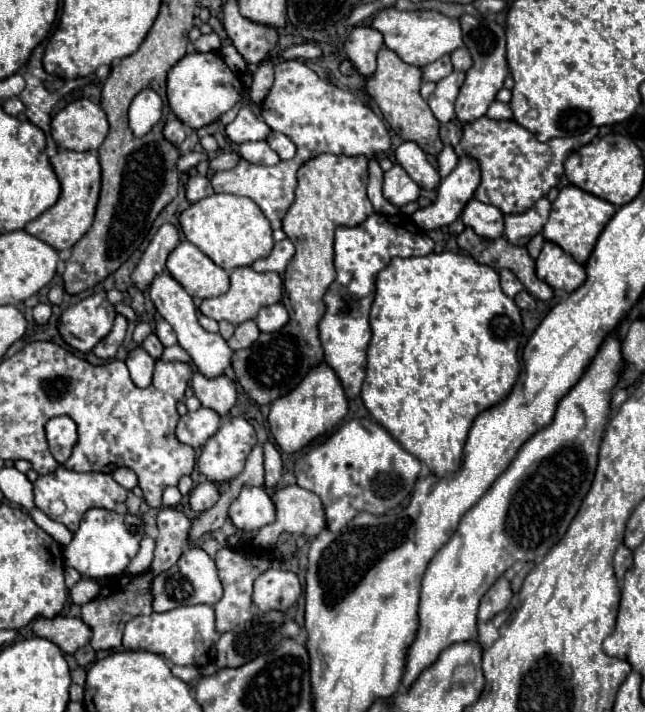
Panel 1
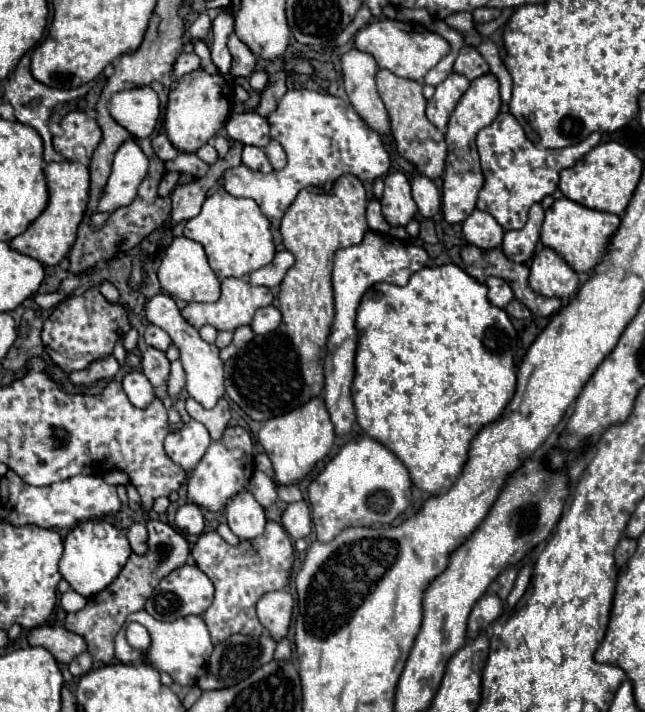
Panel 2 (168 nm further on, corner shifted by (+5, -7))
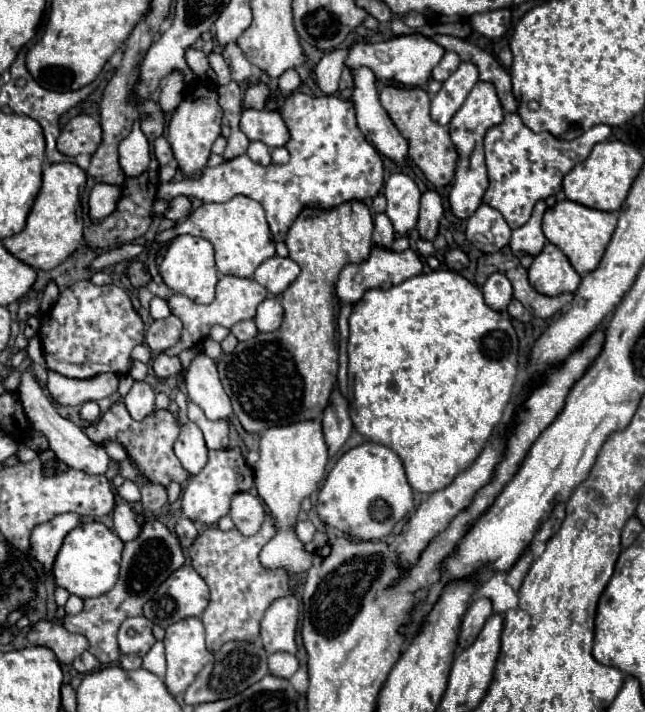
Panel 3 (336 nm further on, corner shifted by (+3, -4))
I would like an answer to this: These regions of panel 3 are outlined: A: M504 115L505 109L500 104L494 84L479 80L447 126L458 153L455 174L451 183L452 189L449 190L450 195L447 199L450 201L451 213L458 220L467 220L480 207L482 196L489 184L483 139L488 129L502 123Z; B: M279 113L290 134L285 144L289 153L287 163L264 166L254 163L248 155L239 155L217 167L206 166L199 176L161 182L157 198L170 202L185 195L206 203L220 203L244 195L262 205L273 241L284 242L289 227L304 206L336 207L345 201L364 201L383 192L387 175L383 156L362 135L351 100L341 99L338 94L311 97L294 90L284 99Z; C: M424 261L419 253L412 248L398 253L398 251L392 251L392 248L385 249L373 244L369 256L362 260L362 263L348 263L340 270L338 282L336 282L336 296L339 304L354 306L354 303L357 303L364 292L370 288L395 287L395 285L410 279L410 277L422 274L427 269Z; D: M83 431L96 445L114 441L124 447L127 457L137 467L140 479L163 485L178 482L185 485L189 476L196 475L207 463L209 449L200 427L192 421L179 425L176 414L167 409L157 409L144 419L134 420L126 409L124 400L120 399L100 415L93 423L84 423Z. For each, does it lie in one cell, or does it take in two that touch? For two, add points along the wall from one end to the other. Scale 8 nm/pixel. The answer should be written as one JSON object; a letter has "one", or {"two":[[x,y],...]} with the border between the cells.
{"A":"one","B":"one","C":"one","D":{"two":[[180,425],[172,450],[181,466],[189,475]]}}

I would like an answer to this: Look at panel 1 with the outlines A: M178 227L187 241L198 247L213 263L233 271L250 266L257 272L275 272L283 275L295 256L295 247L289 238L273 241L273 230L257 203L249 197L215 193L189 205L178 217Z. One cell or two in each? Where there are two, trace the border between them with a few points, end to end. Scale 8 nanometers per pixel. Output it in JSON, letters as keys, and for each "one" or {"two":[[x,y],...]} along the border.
{"A":{"two":[[274,242],[270,251],[265,256],[257,258],[249,265]]}}

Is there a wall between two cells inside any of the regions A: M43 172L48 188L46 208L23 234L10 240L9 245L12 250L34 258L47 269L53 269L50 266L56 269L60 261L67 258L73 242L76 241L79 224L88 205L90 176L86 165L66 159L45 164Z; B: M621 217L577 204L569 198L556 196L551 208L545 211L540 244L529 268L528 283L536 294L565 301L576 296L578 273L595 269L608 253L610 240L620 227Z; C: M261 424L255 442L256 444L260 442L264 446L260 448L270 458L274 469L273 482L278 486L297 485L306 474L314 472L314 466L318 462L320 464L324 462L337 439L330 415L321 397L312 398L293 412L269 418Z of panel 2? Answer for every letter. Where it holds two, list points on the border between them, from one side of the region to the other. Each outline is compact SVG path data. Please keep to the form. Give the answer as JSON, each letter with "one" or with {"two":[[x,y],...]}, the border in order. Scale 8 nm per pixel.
{"A":"one","B":{"two":[[540,244],[551,247],[577,273]]},"C":"one"}

